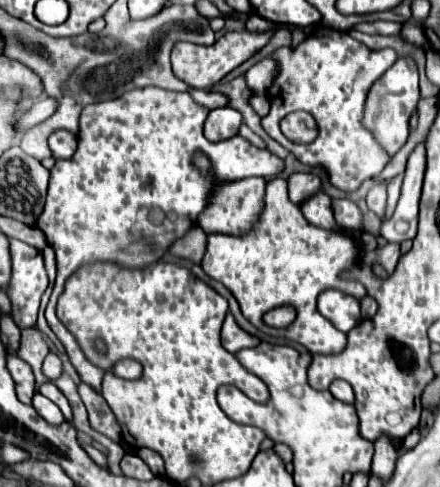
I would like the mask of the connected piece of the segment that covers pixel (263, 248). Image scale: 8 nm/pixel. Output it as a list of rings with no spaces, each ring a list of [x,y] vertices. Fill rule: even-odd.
[[[271,178],[265,186],[265,198],[263,198],[263,210],[261,210],[261,218],[253,224],[251,230],[247,230],[243,236],[233,236],[233,234],[207,234],[207,250],[205,250],[205,274],[209,274],[211,278],[223,282],[231,294],[237,298],[243,316],[255,324],[261,332],[271,332],[271,336],[285,336],[289,340],[295,340],[299,344],[303,344],[311,354],[337,354],[345,350],[347,344],[347,336],[337,330],[327,318],[323,318],[317,312],[317,296],[321,294],[321,290],[338,289],[357,299],[362,299],[367,295],[364,286],[359,282],[347,282],[339,278],[339,272],[345,268],[353,268],[357,262],[357,254],[359,254],[359,244],[343,234],[343,232],[329,232],[317,226],[311,226],[303,214],[299,212],[299,206],[295,206],[289,196],[287,196],[287,180],[283,178]],[[283,304],[291,304],[297,308],[299,312],[299,320],[297,320],[297,328],[269,328],[263,322],[263,314],[269,312],[275,306],[283,306]]]

